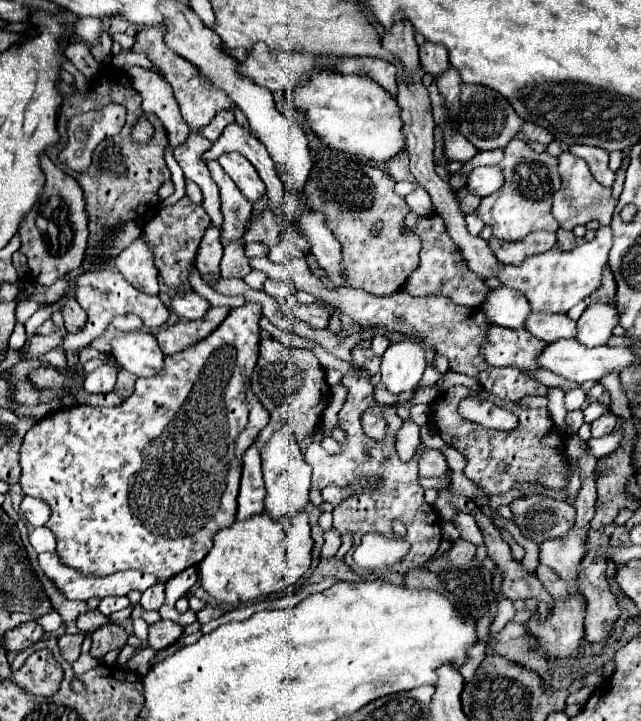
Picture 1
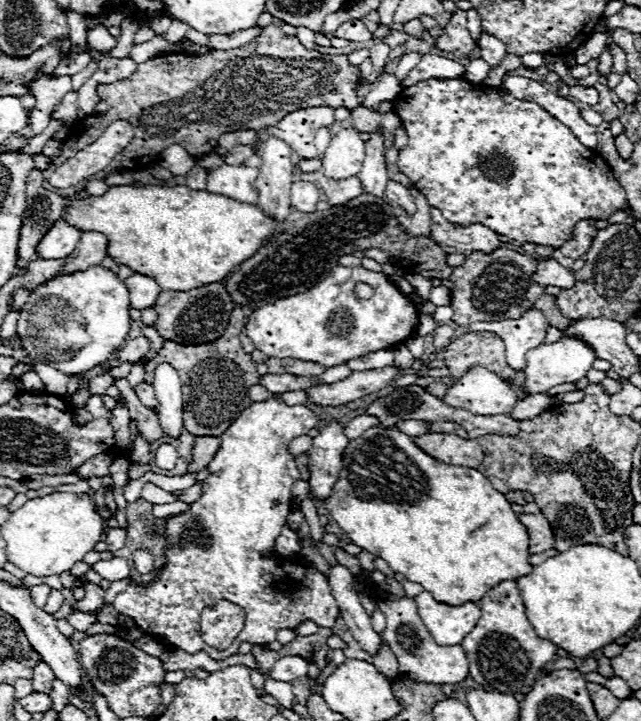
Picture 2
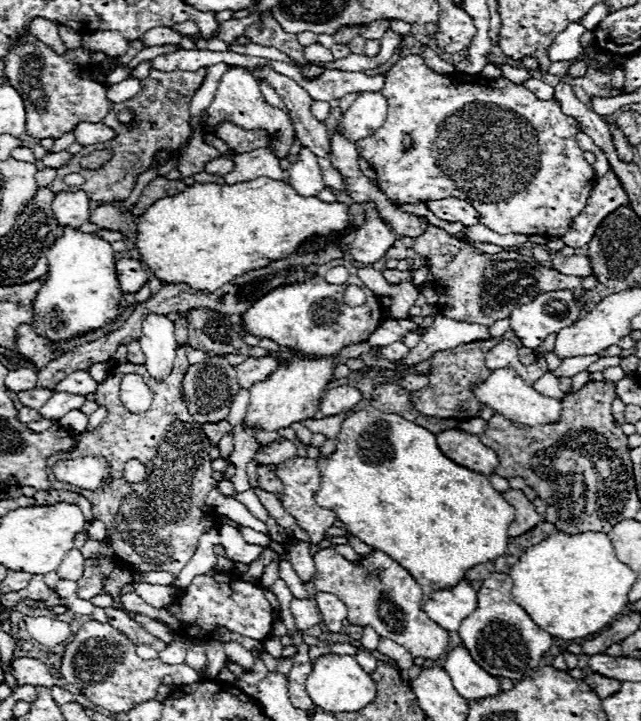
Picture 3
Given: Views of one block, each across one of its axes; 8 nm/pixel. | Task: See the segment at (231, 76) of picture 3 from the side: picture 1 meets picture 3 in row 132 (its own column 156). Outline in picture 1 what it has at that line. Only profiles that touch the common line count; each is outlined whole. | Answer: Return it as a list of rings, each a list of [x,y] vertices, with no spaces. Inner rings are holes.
[[[134,240],[120,256],[116,256],[114,266],[126,282],[144,294],[158,294],[158,270],[154,266],[152,250],[144,240]]]

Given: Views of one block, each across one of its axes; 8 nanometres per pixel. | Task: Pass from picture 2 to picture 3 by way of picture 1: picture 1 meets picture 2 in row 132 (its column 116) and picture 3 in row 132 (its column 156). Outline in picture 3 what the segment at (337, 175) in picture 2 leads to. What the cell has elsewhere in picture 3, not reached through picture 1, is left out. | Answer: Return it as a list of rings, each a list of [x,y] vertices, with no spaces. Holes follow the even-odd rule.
[[[382,92],[358,94],[354,104],[338,120],[338,128],[348,140],[356,142],[374,134],[384,124],[386,114],[388,114],[388,102]]]

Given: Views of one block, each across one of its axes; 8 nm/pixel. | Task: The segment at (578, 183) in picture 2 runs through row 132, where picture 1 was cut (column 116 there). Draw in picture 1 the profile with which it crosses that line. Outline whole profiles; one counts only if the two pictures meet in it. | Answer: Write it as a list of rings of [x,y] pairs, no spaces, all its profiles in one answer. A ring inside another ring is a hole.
[[[248,302],[242,308],[230,310],[226,320],[214,330],[208,338],[202,342],[196,342],[194,346],[166,356],[164,358],[164,368],[162,374],[156,374],[154,378],[138,378],[136,388],[128,400],[124,400],[116,408],[100,408],[100,406],[82,406],[82,404],[72,404],[70,408],[60,408],[46,418],[42,418],[38,424],[34,424],[24,438],[22,450],[20,450],[20,466],[22,466],[22,476],[20,476],[20,486],[24,494],[36,496],[44,500],[50,506],[50,520],[46,522],[46,528],[52,530],[56,536],[56,554],[64,566],[70,566],[84,576],[110,576],[120,570],[142,570],[146,574],[158,576],[162,582],[170,580],[178,572],[200,564],[206,554],[212,548],[212,536],[230,526],[236,520],[236,496],[238,496],[238,484],[240,484],[240,470],[242,464],[236,462],[234,448],[236,448],[236,438],[238,434],[246,428],[248,424],[248,406],[246,406],[246,382],[256,366],[258,360],[258,342],[260,342],[260,306]]]

